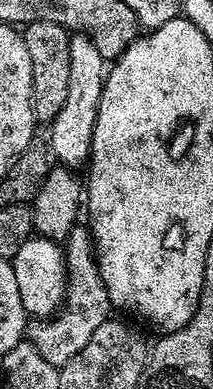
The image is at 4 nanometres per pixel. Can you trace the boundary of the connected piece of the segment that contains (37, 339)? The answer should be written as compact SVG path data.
M75 224L70 235L64 239L66 255L66 300L62 309L53 318L34 320L28 326L28 340L45 360L59 368L66 366L72 356L92 340L92 332L100 328L110 317L112 303L108 288L98 271L98 259L94 256L94 237L90 234L89 225Z

